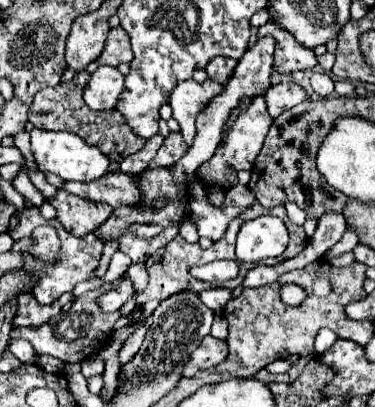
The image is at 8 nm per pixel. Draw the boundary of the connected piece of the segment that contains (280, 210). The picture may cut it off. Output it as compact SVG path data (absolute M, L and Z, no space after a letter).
M255 203L251 209L247 209L247 211L245 211L245 213L241 213L237 219L233 219L233 221L231 221L231 225L229 225L229 229L227 229L227 233L223 235L223 239L219 239L217 243L213 243L209 249L201 249L201 247L199 247L199 243L189 245L185 239L175 237L175 239L173 239L173 241L169 241L165 247L161 247L155 255L151 255L151 257L149 257L149 261L147 261L149 285L147 285L147 289L145 289L141 295L137 295L137 303L147 303L149 299L157 299L157 301L161 301L161 299L165 299L167 295L171 295L171 293L175 293L175 291L187 291L187 289L203 291L209 289L209 283L203 283L203 281L199 281L199 279L195 279L195 277L191 277L191 275L189 275L189 267L205 265L205 263L217 261L217 259L235 259L233 243L235 243L235 237L237 237L237 233L239 233L239 227L243 225L243 221L253 219L253 217L261 217L261 215L277 215L279 219L283 219L283 223L287 225L289 235L291 235L289 247L285 249L285 253L283 253L281 257L263 259L261 263L267 266L273 266L275 263L281 263L281 261L285 261L285 259L295 257L297 253L301 253L301 251L305 249L305 245L307 245L307 235L305 235L305 231L303 231L303 227L293 225L293 223L289 221L289 217L287 217L287 213L285 213L285 207L273 207L273 209L267 209L267 207L263 207L263 205Z

